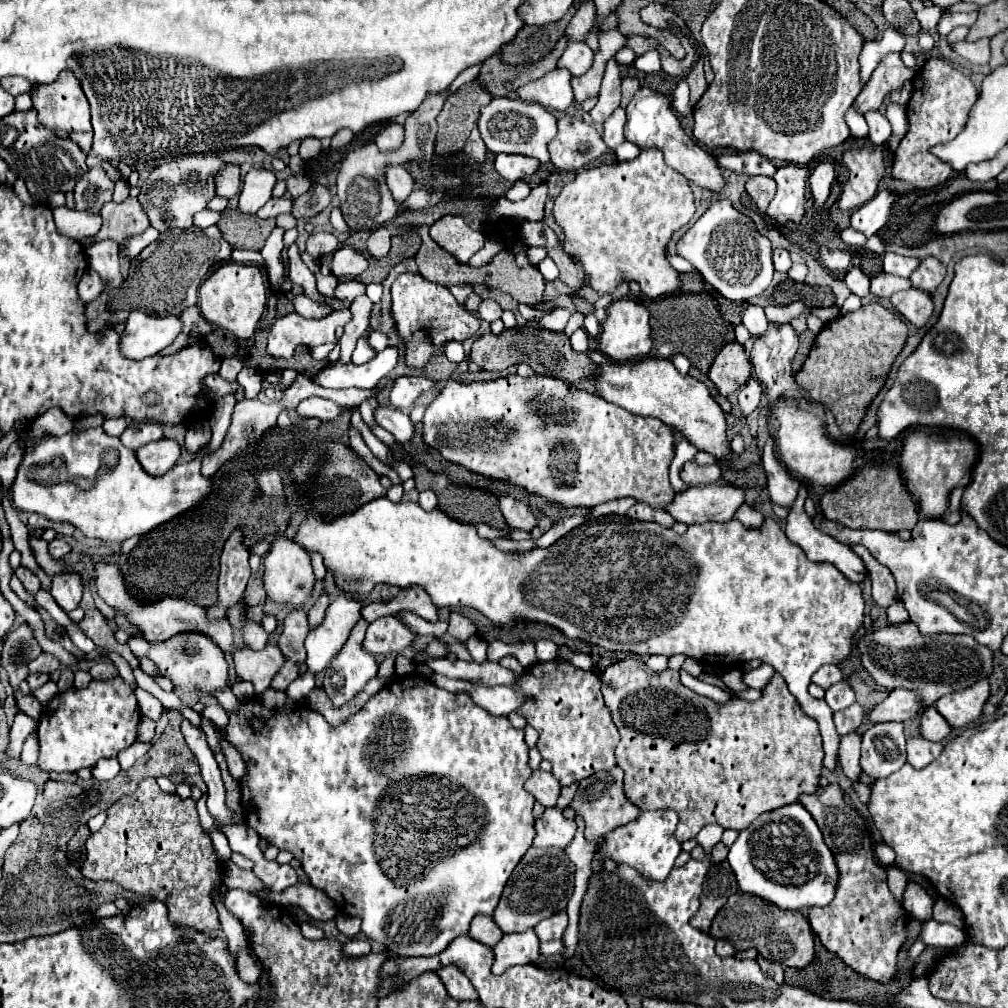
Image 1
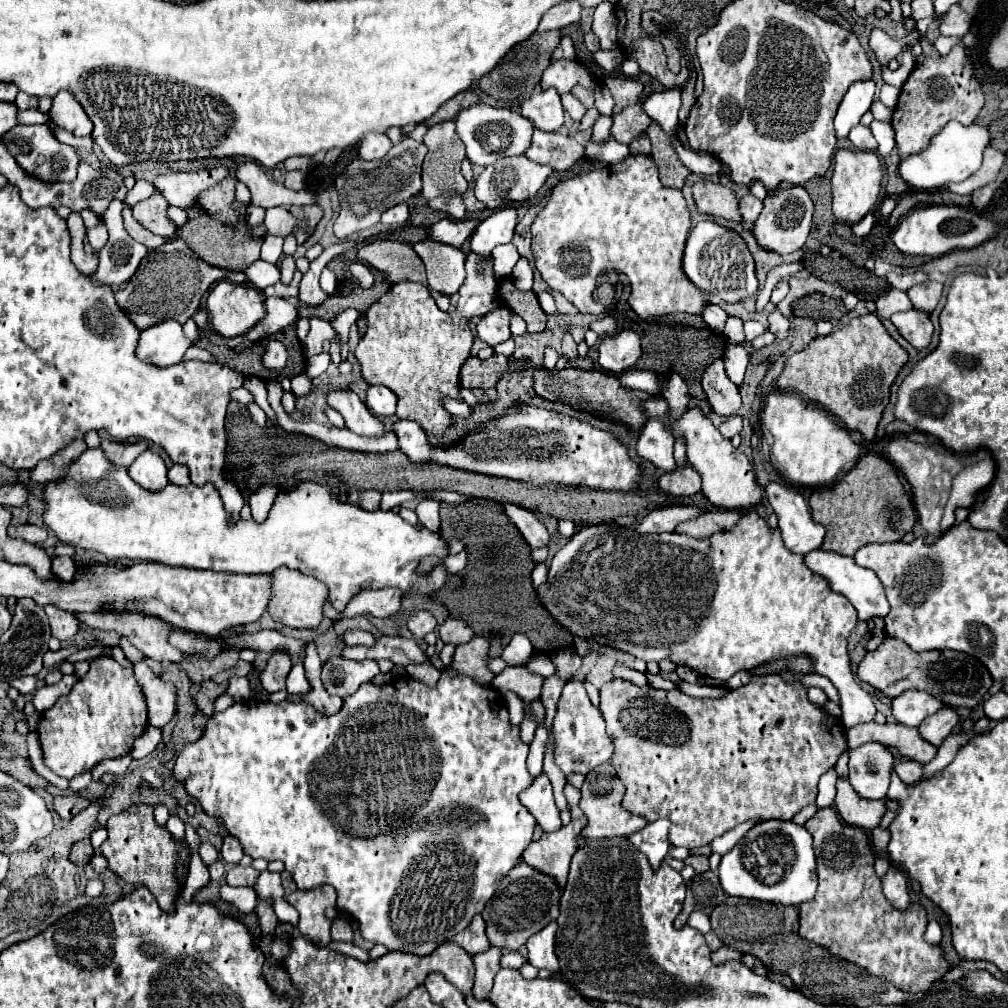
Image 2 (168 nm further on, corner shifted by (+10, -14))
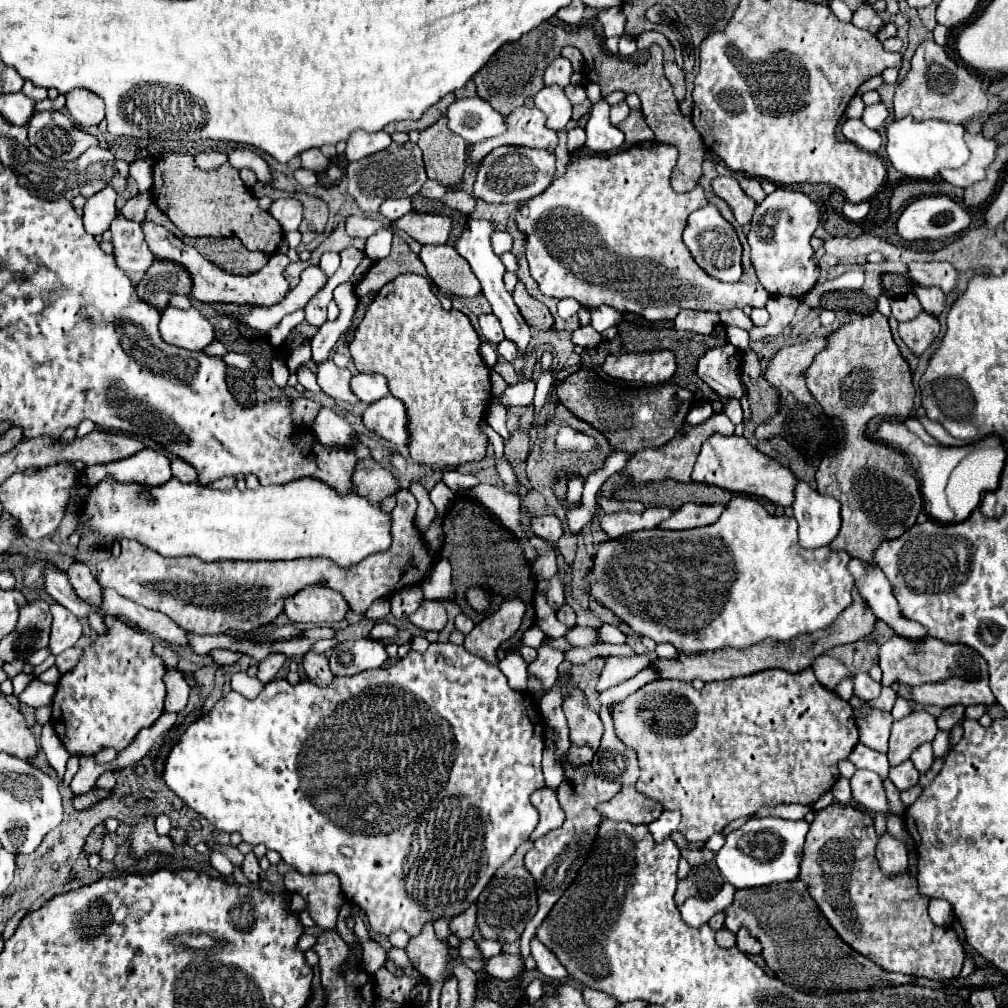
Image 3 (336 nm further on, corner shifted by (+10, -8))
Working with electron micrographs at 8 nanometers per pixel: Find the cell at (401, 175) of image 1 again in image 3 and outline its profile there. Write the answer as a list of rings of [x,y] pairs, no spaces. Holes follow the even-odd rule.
[[[398,198],[398,200],[386,200],[382,206],[380,206],[380,212],[384,218],[388,220],[398,220],[402,218],[404,214],[408,214],[412,210],[410,206],[410,198]]]

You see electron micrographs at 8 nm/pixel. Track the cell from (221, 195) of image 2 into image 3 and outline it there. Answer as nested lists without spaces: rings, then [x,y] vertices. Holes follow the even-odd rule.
[[[160,154],[154,164],[152,196],[156,206],[186,236],[238,236],[248,250],[260,250],[264,254],[274,254],[284,236],[280,224],[270,216],[270,212],[258,208],[256,198],[240,180],[238,170],[228,162],[214,172],[204,172],[194,166],[192,156]]]

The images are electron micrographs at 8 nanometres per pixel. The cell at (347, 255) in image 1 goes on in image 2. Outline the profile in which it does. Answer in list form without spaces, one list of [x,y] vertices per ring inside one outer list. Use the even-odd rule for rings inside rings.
[[[350,262],[348,268],[350,268],[350,278],[352,278],[356,284],[360,284],[362,288],[370,288],[370,286],[372,286],[374,278],[372,278],[370,270],[368,270],[364,264],[360,264],[360,262]]]

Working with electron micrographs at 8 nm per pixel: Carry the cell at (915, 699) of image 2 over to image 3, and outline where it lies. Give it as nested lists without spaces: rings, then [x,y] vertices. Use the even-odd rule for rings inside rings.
[[[948,678],[944,682],[928,682],[924,686],[914,686],[910,700],[920,706],[972,706],[972,704],[994,704],[996,698],[990,690],[988,680],[966,682],[962,678]]]

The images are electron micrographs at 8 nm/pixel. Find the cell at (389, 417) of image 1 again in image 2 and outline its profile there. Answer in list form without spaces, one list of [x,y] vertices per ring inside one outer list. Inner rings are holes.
[[[332,388],[326,394],[328,406],[332,406],[336,412],[342,414],[346,428],[350,428],[356,434],[364,436],[376,436],[384,432],[384,424],[368,412],[366,404],[356,396],[352,390],[342,390],[342,388]]]

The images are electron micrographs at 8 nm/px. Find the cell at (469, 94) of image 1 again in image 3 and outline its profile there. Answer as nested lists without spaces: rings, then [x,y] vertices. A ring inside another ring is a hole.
[[[442,118],[424,132],[418,140],[424,152],[426,174],[442,186],[454,186],[464,180],[466,172],[466,142],[448,130],[448,120]]]

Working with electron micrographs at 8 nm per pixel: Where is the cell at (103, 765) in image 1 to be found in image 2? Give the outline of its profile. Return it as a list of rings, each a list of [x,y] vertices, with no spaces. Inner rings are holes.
[[[130,754],[118,756],[118,758],[106,758],[106,760],[102,760],[102,762],[92,770],[92,776],[94,776],[94,780],[100,780],[100,776],[102,776],[104,772],[124,774],[124,772],[128,770],[130,762],[132,762],[132,756],[130,756]]]

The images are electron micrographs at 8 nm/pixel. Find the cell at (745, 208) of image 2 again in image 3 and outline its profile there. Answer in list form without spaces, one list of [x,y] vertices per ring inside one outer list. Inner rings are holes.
[[[744,178],[744,180],[740,182],[740,186],[742,186],[742,190],[744,190],[756,204],[766,198],[766,194],[764,194],[764,190],[762,190],[762,186],[760,186],[760,180],[756,180],[756,178]]]

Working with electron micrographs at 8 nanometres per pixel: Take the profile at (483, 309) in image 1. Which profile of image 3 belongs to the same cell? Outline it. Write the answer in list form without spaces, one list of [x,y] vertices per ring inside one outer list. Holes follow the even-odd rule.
[[[482,314],[478,318],[480,322],[480,330],[482,330],[482,336],[492,342],[492,344],[500,344],[504,340],[504,332],[502,332],[502,326],[500,326],[500,320],[496,318],[496,314]]]

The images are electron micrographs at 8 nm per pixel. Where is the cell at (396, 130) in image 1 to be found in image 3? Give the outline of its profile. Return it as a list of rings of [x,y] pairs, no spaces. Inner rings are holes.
[[[356,130],[350,134],[348,138],[348,146],[346,146],[346,158],[348,160],[360,160],[366,158],[374,152],[380,152],[384,148],[388,148],[392,142],[390,134],[380,130],[380,132],[364,132],[364,130]]]

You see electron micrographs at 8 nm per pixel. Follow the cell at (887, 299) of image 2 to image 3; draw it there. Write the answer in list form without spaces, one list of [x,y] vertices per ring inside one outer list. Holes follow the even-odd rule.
[[[908,292],[904,296],[892,296],[890,304],[892,304],[892,316],[898,322],[912,320],[912,318],[916,318],[916,314],[922,312],[922,306],[920,306],[918,298],[912,292]]]

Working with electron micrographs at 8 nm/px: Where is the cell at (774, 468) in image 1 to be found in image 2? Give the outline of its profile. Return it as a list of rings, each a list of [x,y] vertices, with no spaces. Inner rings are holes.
[[[772,482],[766,486],[766,498],[778,516],[782,540],[790,552],[804,556],[806,552],[822,548],[826,526],[814,522],[800,488]]]

